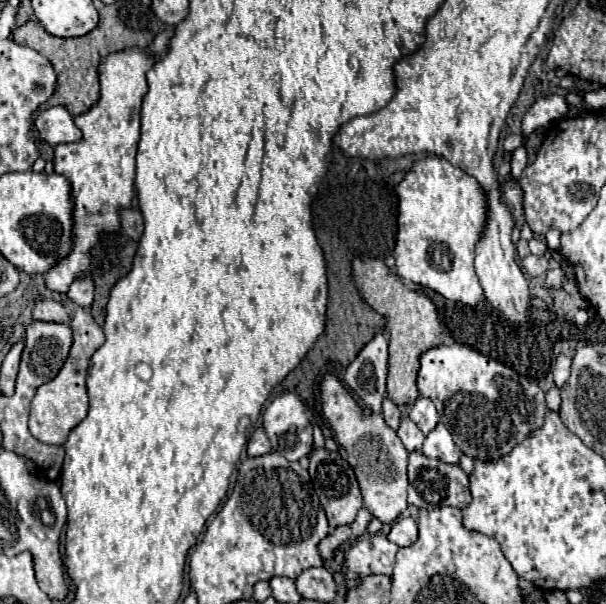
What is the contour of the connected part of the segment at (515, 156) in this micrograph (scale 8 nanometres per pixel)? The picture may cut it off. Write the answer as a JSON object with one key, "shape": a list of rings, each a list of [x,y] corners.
{"shape":[[[524,145],[512,153],[512,161],[510,163],[512,163],[512,173],[510,175],[514,179],[518,179],[520,173],[524,171],[524,167],[526,167],[526,149],[524,149]]]}

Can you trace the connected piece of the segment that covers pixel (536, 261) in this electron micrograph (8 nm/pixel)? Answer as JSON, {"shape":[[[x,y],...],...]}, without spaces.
{"shape":[[[546,249],[546,253],[542,257],[536,257],[536,255],[528,255],[522,259],[522,265],[524,269],[530,273],[530,275],[544,275],[548,271],[548,263],[552,259],[552,249]]]}

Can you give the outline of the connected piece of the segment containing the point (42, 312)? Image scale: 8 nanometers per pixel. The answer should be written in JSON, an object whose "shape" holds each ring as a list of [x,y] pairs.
{"shape":[[[48,297],[36,301],[32,315],[34,315],[34,319],[40,319],[40,321],[68,321],[70,319],[64,305],[60,301],[54,301]]]}

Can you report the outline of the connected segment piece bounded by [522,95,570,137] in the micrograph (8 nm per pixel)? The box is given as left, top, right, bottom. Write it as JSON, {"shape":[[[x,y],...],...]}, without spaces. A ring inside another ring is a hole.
{"shape":[[[550,95],[538,99],[524,115],[522,121],[524,137],[528,137],[538,127],[546,127],[550,121],[562,121],[566,115],[570,115],[570,109],[562,95]]]}

